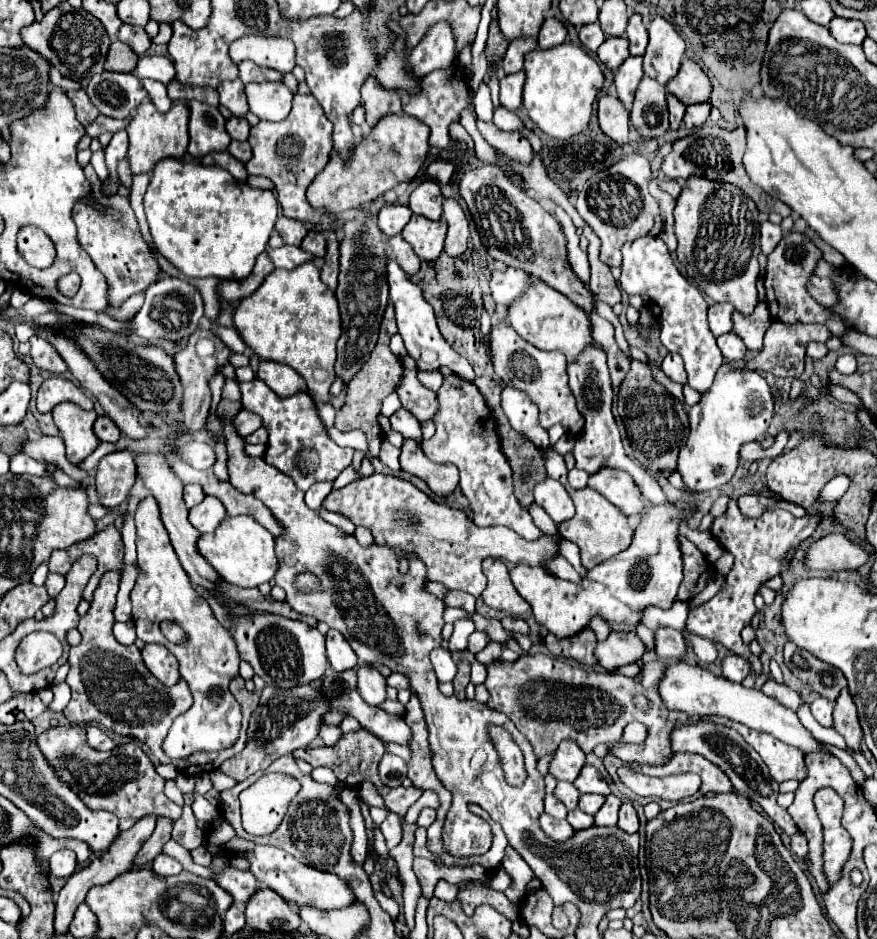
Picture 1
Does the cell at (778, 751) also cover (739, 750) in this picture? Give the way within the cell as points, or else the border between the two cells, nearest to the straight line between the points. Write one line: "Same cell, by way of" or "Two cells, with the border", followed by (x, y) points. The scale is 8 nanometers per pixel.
Two cells, with the border (712, 719), (715, 723), (737, 729), (743, 736), (743, 739), (758, 752), (764, 764), (768, 767), (772, 778), (779, 783)

